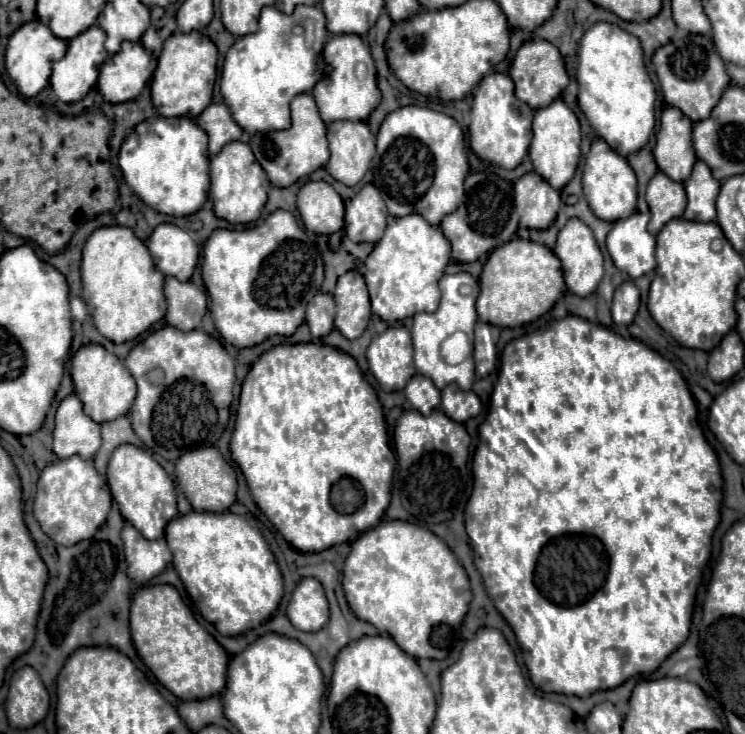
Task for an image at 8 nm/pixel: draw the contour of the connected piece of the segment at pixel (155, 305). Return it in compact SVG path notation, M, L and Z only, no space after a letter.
M104 226L104 228L98 228L96 232L92 232L90 238L88 238L86 244L84 244L84 250L82 250L82 266L80 266L80 272L82 272L82 300L86 302L86 306L88 306L88 302L90 302L90 316L92 316L92 320L94 320L96 328L100 330L100 334L104 334L108 340L112 340L112 342L116 342L116 344L134 340L134 338L138 338L140 334L144 334L146 330L150 330L156 322L162 320L162 316L164 316L164 312L166 312L166 300L164 300L164 294L162 294L162 284L164 284L164 278L166 278L166 276L164 276L162 272L158 272L158 268L154 268L154 262L152 262L152 256L150 256L150 252L148 252L146 244L144 244L140 238L136 238L130 228L124 228L124 226Z

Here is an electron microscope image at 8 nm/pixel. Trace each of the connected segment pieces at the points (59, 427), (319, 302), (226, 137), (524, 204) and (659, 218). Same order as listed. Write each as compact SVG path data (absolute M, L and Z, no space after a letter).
M76 394L64 398L56 410L54 454L58 458L70 458L76 454L88 460L94 458L100 444L100 424L90 420L82 408L80 398Z
M318 292L306 308L306 324L314 338L326 338L334 328L334 298L332 294Z
M210 104L202 116L198 116L198 126L208 134L210 156L218 154L230 140L240 140L242 128L232 120L226 104Z
M528 172L514 184L514 202L522 228L546 230L560 210L560 192L536 172Z
M658 172L648 184L646 202L652 214L648 232L658 234L668 220L682 216L686 208L686 192L680 182L674 182L664 172Z

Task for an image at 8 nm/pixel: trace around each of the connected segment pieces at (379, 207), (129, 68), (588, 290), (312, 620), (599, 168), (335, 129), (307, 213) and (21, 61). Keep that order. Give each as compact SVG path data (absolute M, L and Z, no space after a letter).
M366 184L346 202L344 230L352 242L376 244L386 228L388 210L374 184Z
M140 42L122 44L120 52L106 58L100 68L98 90L110 104L138 98L152 78L152 56Z
M578 218L568 220L568 224L558 234L554 254L562 262L562 270L564 270L568 290L576 296L594 294L594 290L598 288L598 284L604 276L604 258L602 258L602 252L600 252L596 240L594 240L594 234L590 232L590 228L586 228L586 224L582 224L582 220L578 220Z
M304 578L298 582L288 602L286 616L298 630L304 632L318 632L328 622L328 600L316 578Z
M600 138L592 142L592 148L586 156L582 186L584 186L584 196L586 196L586 202L590 204L590 210L606 222L616 222L620 218L630 216L636 210L636 174L630 168L628 160L616 154Z
M338 120L328 126L330 160L326 170L346 186L356 186L368 172L376 152L376 138L366 122Z
M306 182L298 192L296 204L306 230L314 234L342 230L344 202L328 182Z
M32 20L22 28L18 28L10 36L8 48L6 48L6 70L14 80L14 84L18 86L18 92L26 98L34 98L40 90L44 90L50 80L52 62L60 60L66 54L66 48L68 48L68 42L54 36L50 28L46 28L40 20Z

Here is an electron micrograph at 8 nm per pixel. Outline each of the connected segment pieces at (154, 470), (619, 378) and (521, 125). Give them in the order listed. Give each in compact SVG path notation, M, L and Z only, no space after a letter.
M122 444L110 458L106 478L122 516L130 524L134 524L134 528L138 528L138 532L142 532L142 536L146 536L148 540L162 538L166 524L178 514L174 482L166 474L166 470L146 450L132 444Z
M566 316L562 320L550 322L548 326L544 326L544 332L540 332L534 340L530 336L522 336L512 340L510 344L506 344L506 348L502 350L502 364L500 364L500 376L498 382L494 386L492 392L492 400L490 400L490 412L484 420L484 424L480 426L480 442L472 460L472 472L474 472L474 490L472 496L466 504L466 532L470 536L470 546L472 546L472 554L474 554L474 564L484 580L486 592L488 596L494 600L494 606L498 608L498 612L504 616L504 620L512 626L512 630L516 632L516 638L520 642L522 648L522 656L524 662L528 666L530 672L530 680L536 688L544 690L544 692L556 692L556 694L566 694L566 696L578 696L578 698L588 698L590 694L598 692L598 690L610 690L620 686L622 682L626 682L628 678L636 676L636 674L650 674L654 672L686 638L690 632L692 612L694 606L694 596L696 596L696 584L694 584L694 576L700 574L700 570L706 566L708 558L710 558L710 544L712 544L712 532L716 530L720 522L720 506L723 499L723 478L721 474L718 456L714 454L714 450L708 446L708 442L704 440L704 434L696 422L698 410L696 410L696 402L688 390L686 380L682 378L682 374L666 360L662 360L658 356L658 352L654 352L652 348L648 348L646 344L642 344L640 340L635 338L624 338L600 324L588 322L580 316Z
M486 74L480 86L474 92L472 104L472 122L468 126L470 148L472 152L486 162L512 170L522 164L530 146L530 120L534 118L534 110L528 104L518 102L514 96L514 82L508 74Z

